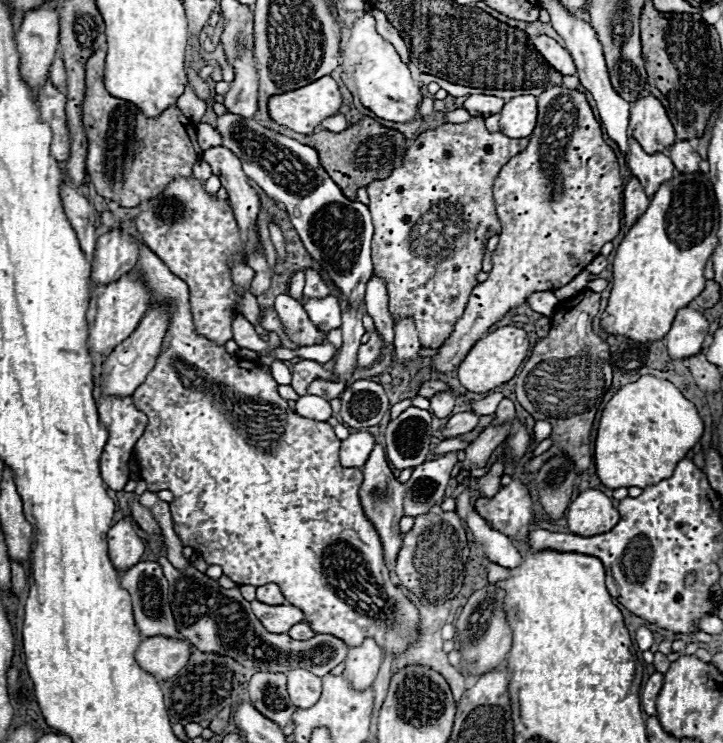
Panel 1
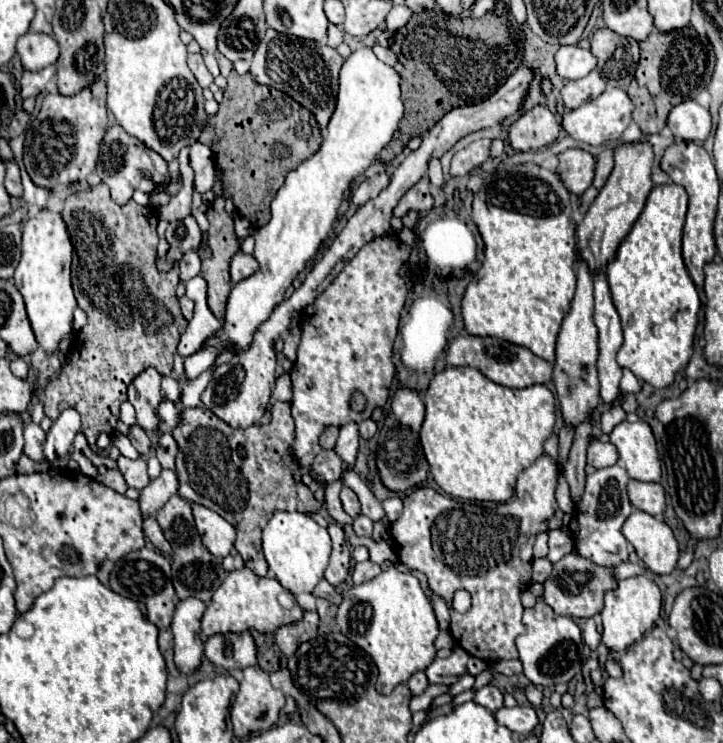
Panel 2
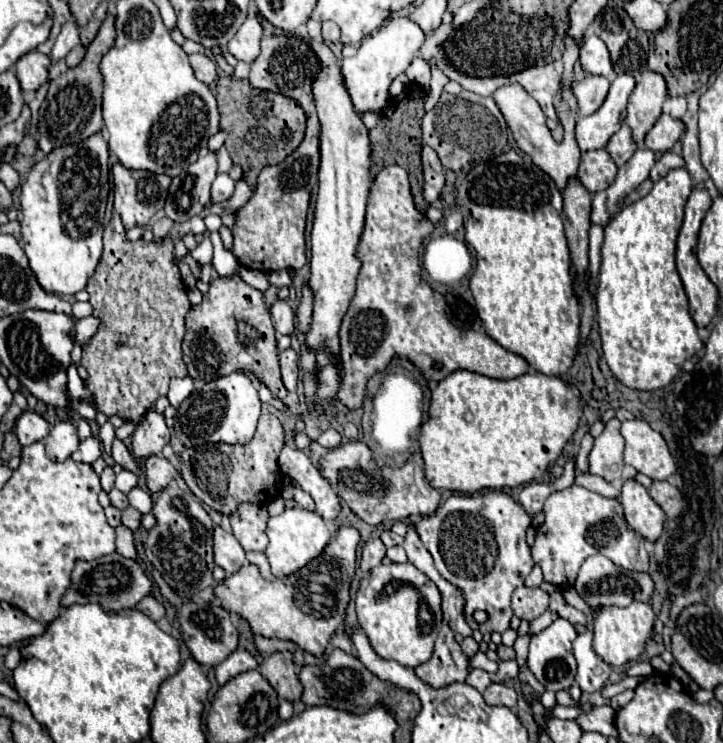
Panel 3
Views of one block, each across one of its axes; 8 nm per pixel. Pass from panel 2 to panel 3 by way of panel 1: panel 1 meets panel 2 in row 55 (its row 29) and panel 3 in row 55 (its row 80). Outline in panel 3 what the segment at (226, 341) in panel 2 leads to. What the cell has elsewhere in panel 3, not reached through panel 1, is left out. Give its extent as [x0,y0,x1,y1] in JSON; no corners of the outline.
[340,16,426,114]

